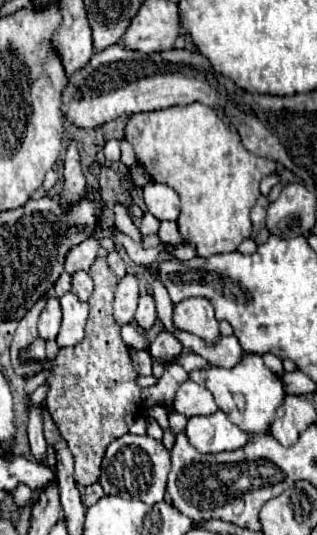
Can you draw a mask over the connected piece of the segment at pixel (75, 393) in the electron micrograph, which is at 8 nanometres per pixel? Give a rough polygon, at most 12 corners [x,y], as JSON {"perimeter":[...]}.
{"perimeter":[[91,265],[85,339],[49,365],[49,413],[75,481],[99,481],[141,387],[113,319],[117,279]]}

